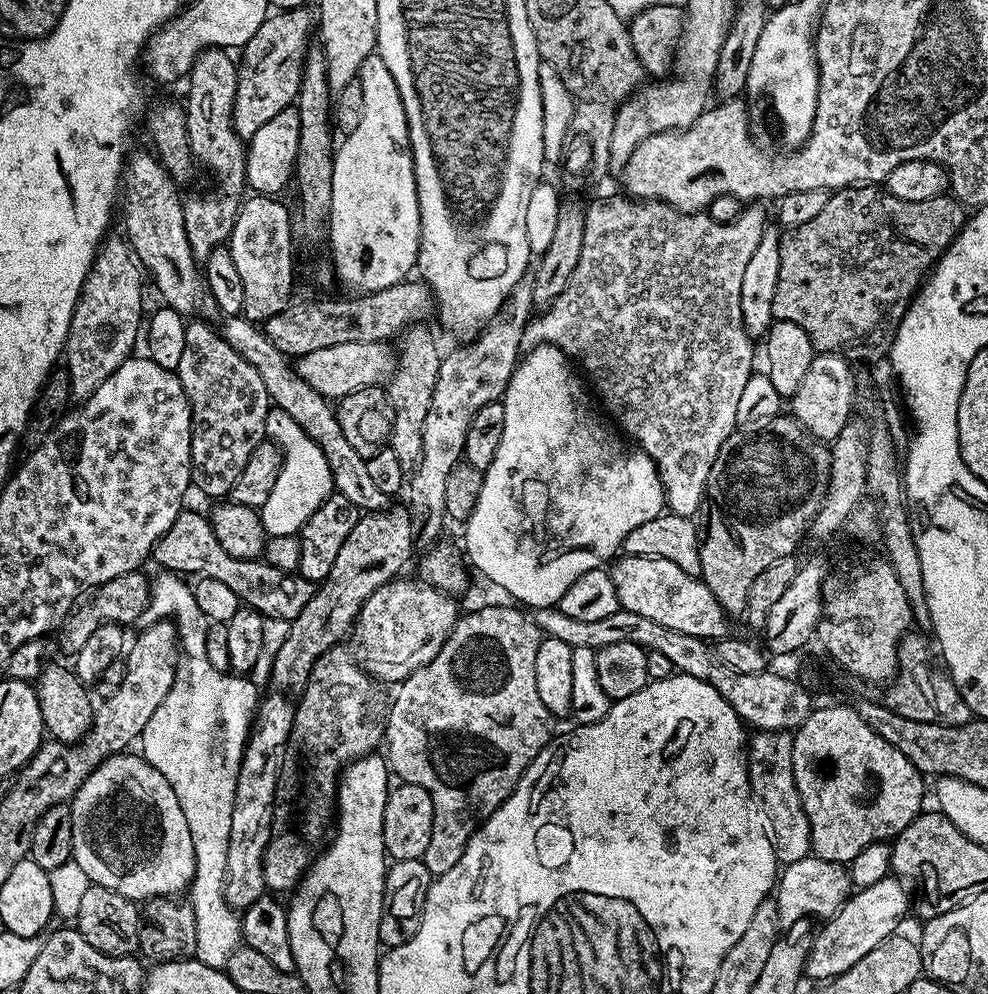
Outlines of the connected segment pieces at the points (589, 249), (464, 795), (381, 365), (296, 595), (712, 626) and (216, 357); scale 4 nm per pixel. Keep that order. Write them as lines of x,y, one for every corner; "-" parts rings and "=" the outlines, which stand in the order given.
651,198
623,199
600,200
597,204
589,203
587,205
584,213
586,230
582,230
582,254
578,257
578,266
574,266
574,274
570,278
566,290
562,290
562,294
555,302
547,305
546,310
541,311
544,313
540,317
537,315
525,327
523,343
528,346
555,344
583,369
586,376
586,371
588,371
587,379
590,381
599,403
606,409
607,415
615,421
619,431
629,441
635,442
656,463
656,469
660,472
660,480
664,484
667,511
674,516
695,517
696,511
699,508
701,511
706,500
708,479
710,470
714,466
714,458
718,458
718,450
722,450
722,442
726,442
726,438
737,431
738,402
742,398
742,390
746,390
746,382
754,374
754,368
752,368
754,340
744,329
740,299
742,298
743,274
754,250
758,250
758,242
766,227
764,212
760,206
748,206
741,211
736,220
719,224
704,212
680,212
668,204
660,203
659,200
=
492,604
465,616
463,613
442,650
426,666
400,681
388,720
386,716
383,743
386,748
388,744
389,769
395,775
397,772
401,781
422,786
434,802
434,826
423,859
433,878
446,874
462,858
477,828
506,802
524,771
554,736
554,717
542,706
534,678
534,658
538,658
542,631
527,611
516,608
=
342,342
342,346
326,346
326,350
314,350
299,357
294,364
297,375
318,394
327,398
349,396
354,394
354,390
383,385
395,368
396,352
388,342
=
182,510
178,518
174,518
170,530
166,530
166,534
162,534
152,548
151,559
156,560
157,569
183,574
188,578
204,577
222,582
237,595
241,605
254,609
265,620
282,618
290,622
302,614
306,602
310,602
316,592
317,585
313,581
301,576
299,571
283,572
277,566
268,564
264,558
247,560
226,554
214,534
211,519
205,513
203,516
200,512
188,511
=
624,554
611,565
610,571
621,609
642,614
668,630
698,636
708,642
719,642
729,635
730,617
718,598
710,594
699,576
686,574
686,570
674,566
674,562
666,562
666,558
=
192,318
185,323
186,346
182,350
182,362
174,370
176,377
182,382
182,390
186,390
186,398
192,411
192,437
190,438
190,466
192,467
191,487
208,496
224,498
231,493
238,482
238,474
246,462
250,462
250,454
259,444
265,443
267,410
270,401
266,394
266,386
262,386
262,378
258,378
258,370
226,342
226,338
215,327
208,325
204,318

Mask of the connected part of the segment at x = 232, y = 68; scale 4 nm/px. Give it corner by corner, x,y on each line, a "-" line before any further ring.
205,48
198,53
186,77
188,104
184,108
184,117
190,150
193,161
212,175
213,188
213,192
183,197
186,238
197,262
207,260
215,248
227,245
246,192
246,144
232,129
238,64
228,56
231,55
225,49

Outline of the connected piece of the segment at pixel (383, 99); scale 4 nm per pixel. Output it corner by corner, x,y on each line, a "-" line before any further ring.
373,54
366,58
366,62
362,62
358,79
362,94
366,94
366,103
358,130
339,141
332,157
332,197
326,244
328,242
332,247
330,264
335,279
353,288
353,293
371,294
401,284
409,279
411,272
408,271
416,268
420,249
420,207
412,147
408,141
408,119
398,94
398,86
394,82
394,74
386,70
386,62
382,62
379,54

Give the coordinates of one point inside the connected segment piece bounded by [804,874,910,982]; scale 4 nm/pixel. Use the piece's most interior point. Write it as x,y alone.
870,914

